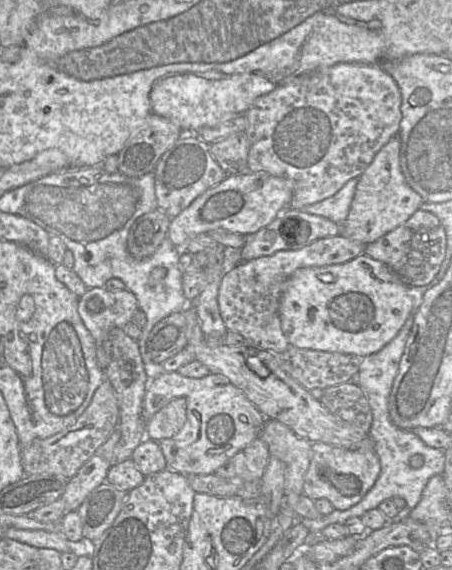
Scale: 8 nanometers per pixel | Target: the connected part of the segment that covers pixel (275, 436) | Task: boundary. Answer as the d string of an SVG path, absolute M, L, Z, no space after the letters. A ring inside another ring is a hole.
M266 419L260 437L266 443L270 455L279 458L285 464L284 502L279 513L275 516L283 530L283 535L295 524L298 518L295 515L295 506L299 496L303 493L304 478L312 457L312 442L300 438L295 432L283 423Z

